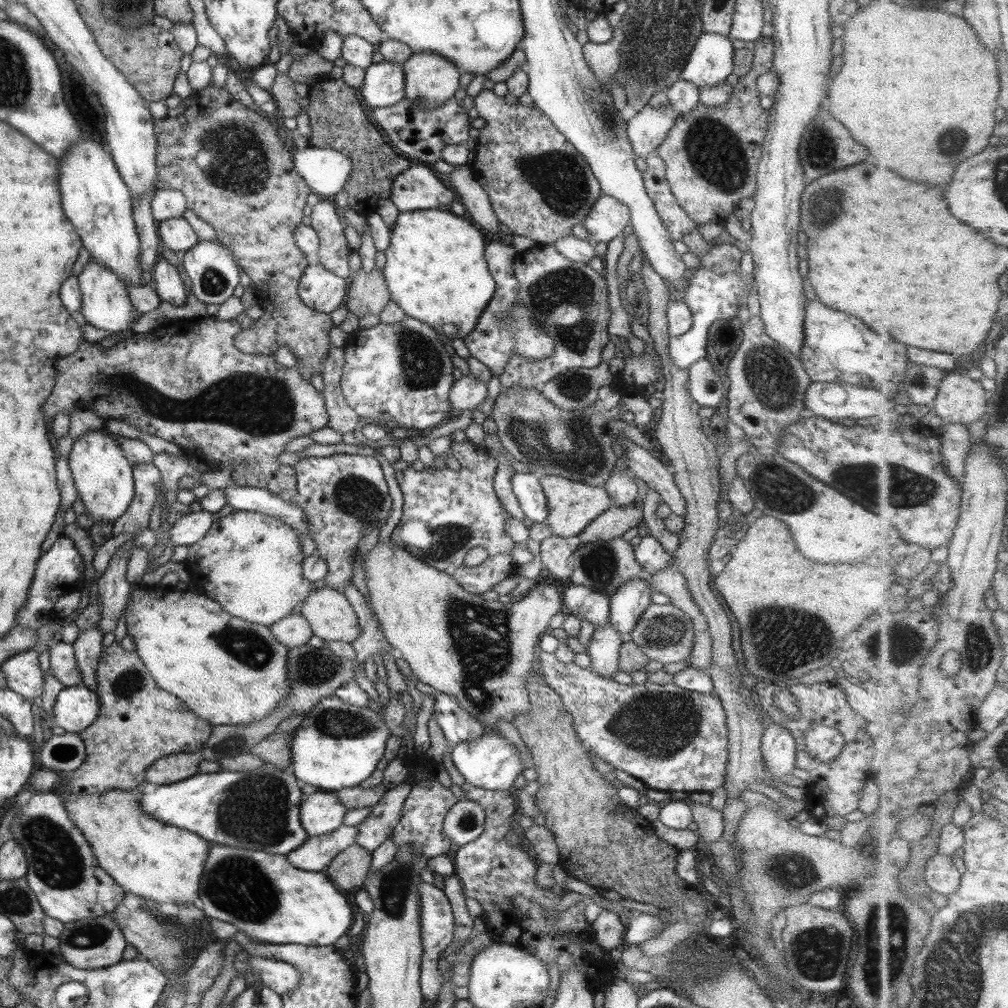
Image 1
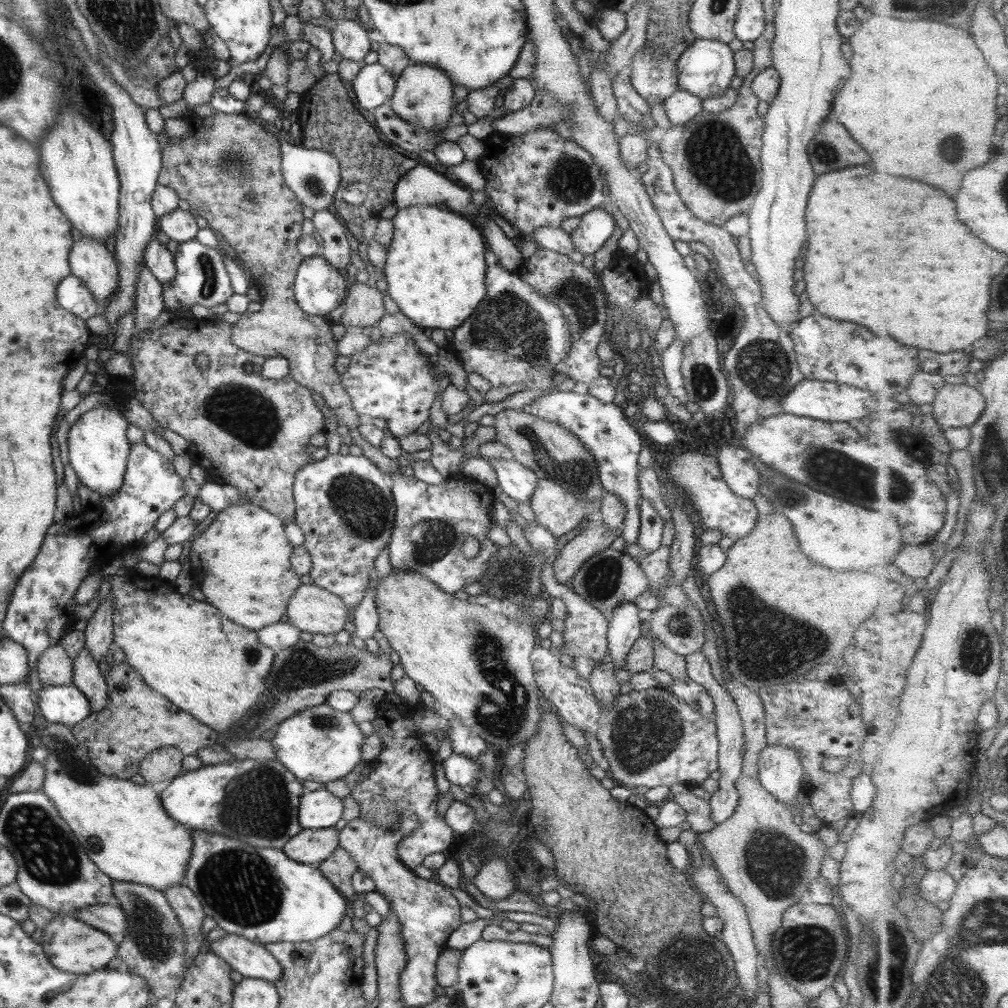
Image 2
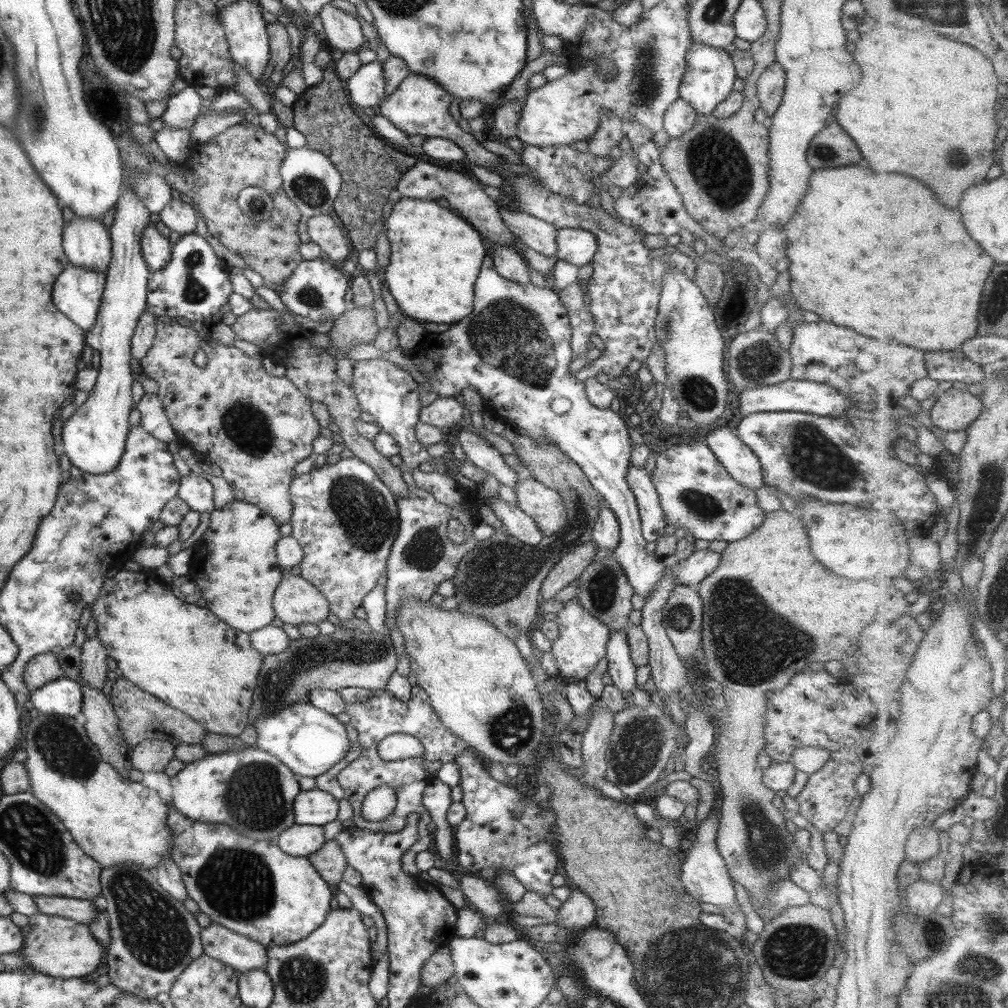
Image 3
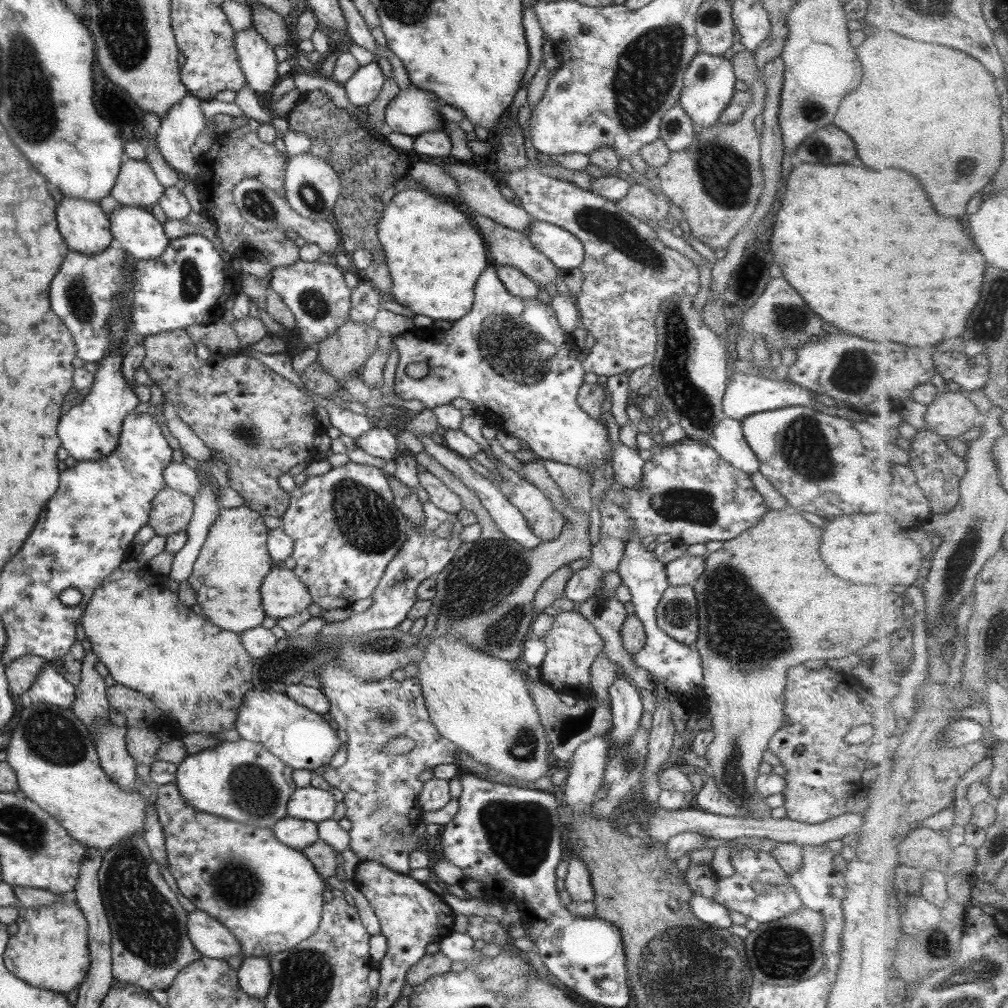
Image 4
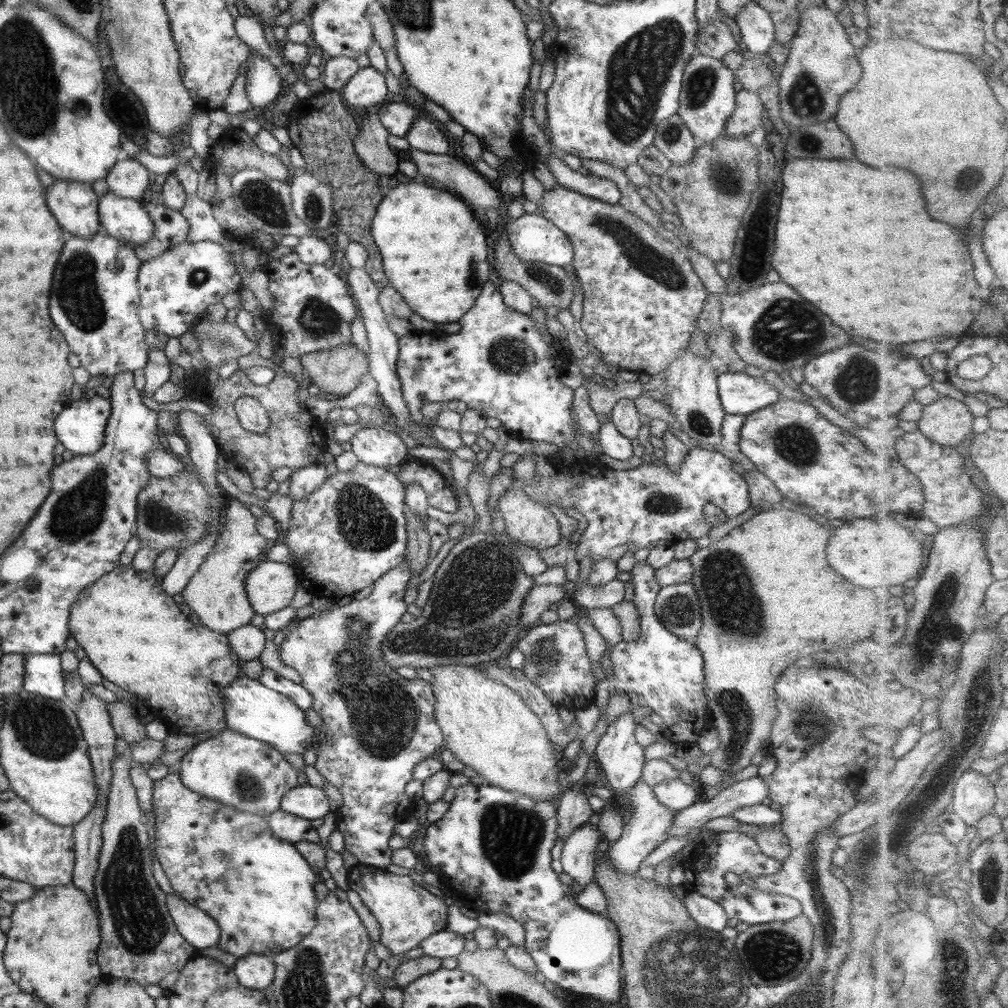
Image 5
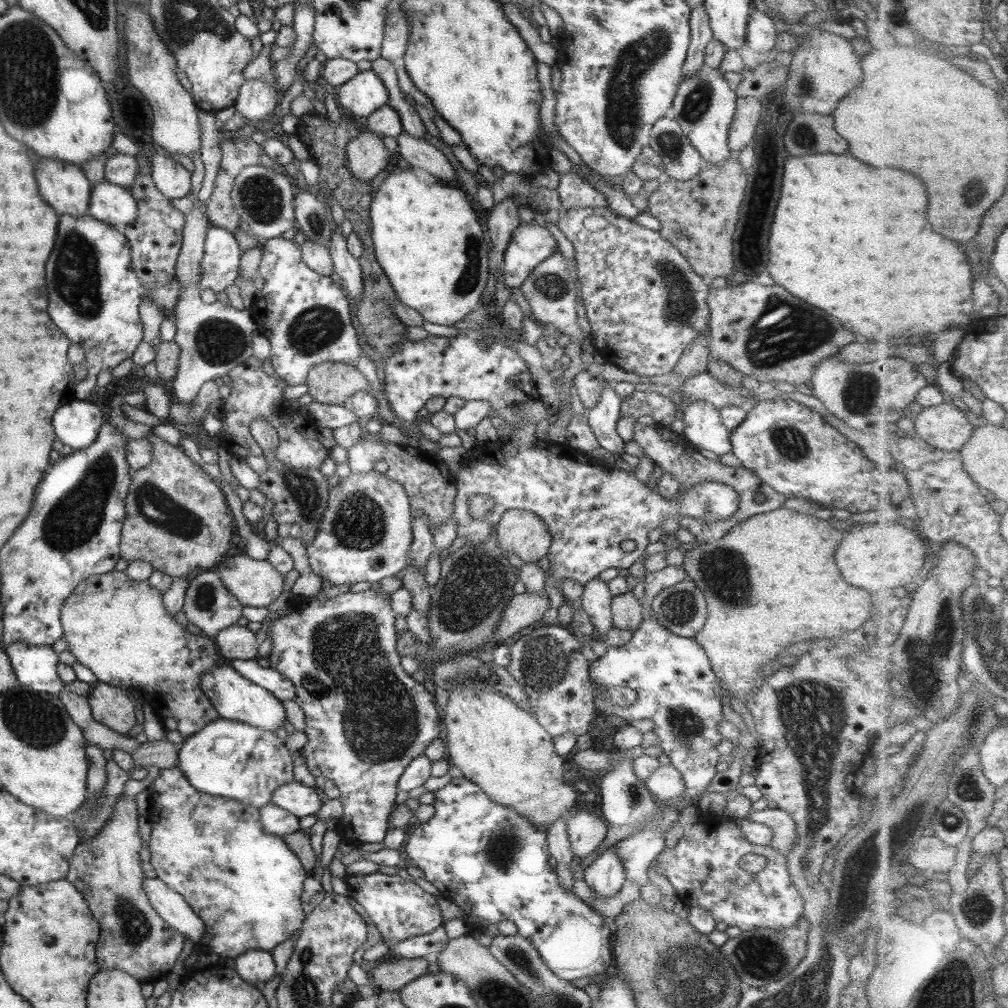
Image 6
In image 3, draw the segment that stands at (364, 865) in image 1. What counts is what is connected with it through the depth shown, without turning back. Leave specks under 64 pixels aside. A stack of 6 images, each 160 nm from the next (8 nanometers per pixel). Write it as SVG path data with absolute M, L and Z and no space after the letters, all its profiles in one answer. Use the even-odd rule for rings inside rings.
M325 841L321 848L308 854L306 859L328 886L335 890L337 883L341 880L341 873L347 866L346 858L339 845L335 841Z

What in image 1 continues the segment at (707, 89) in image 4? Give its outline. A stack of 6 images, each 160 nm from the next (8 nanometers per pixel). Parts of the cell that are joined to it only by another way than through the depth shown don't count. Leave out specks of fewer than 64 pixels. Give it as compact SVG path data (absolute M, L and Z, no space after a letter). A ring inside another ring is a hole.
M701 32L686 58L679 77L698 90L726 83L726 78L733 69L733 53L729 37Z

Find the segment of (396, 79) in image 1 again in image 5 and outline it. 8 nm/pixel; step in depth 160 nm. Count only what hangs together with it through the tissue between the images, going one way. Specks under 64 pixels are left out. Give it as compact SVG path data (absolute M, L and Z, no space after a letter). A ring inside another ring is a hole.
M368 65L367 68L358 68L339 94L349 106L374 109L385 103L387 92L384 76Z

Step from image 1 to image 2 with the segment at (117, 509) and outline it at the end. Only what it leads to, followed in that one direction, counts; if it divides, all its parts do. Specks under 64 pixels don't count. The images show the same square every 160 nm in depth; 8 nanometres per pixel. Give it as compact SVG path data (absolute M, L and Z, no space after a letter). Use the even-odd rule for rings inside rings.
M97 405L77 417L67 432L67 460L76 478L87 488L101 495L110 495L121 486L130 442L126 437L128 422L120 410Z

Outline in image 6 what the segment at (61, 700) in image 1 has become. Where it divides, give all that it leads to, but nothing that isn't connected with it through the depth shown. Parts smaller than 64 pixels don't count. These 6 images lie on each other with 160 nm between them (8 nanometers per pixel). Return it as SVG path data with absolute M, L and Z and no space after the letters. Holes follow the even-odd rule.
M22 642L2 646L19 684L31 692L58 695L64 689L56 673L57 653L51 647Z

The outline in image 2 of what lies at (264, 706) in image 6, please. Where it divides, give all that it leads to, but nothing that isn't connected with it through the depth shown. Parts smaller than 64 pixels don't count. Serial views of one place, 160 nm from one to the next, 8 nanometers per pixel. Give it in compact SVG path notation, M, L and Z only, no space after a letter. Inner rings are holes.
M324 703L320 706L301 709L293 713L289 718L276 724L273 738L270 740L270 747L274 758L277 759L289 772L300 782L310 780L311 782L323 783L329 780L343 778L363 756L360 746L363 735L357 724L353 722L348 712L337 712Z

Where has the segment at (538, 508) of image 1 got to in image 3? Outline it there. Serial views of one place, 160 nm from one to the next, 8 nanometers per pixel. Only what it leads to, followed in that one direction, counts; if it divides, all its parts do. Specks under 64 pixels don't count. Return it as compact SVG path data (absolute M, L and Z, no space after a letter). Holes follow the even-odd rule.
M460 430L456 437L457 444L463 450L467 460L471 460L477 468L490 473L497 482L511 488L514 487L519 476L504 463L495 448L488 447L470 431Z

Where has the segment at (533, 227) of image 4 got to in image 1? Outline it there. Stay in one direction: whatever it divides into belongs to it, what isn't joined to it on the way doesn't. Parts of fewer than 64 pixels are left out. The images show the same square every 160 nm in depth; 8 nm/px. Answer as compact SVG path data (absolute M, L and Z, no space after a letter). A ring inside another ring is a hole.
M601 193L581 224L587 231L589 243L606 243L620 236L623 228L629 225L629 211L617 200Z

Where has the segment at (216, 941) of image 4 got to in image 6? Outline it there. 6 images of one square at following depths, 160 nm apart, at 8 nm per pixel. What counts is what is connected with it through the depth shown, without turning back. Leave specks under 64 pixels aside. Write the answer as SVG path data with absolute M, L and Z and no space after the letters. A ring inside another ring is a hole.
M157 877L143 879L142 889L159 918L185 938L189 938L189 945L197 944L204 926L185 899Z

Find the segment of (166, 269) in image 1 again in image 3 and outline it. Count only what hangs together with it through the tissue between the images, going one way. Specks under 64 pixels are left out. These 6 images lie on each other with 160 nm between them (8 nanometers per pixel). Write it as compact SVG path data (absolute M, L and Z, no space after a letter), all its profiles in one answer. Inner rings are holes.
M154 221L141 229L139 248L149 272L163 268L170 259L169 243L156 230Z

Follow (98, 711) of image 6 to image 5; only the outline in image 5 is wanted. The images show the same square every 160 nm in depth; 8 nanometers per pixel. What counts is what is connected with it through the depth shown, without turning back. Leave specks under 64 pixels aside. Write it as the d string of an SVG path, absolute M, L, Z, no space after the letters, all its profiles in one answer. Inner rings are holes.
M121 701L104 703L109 724L117 738L131 744L146 738L144 726L139 723L135 709Z

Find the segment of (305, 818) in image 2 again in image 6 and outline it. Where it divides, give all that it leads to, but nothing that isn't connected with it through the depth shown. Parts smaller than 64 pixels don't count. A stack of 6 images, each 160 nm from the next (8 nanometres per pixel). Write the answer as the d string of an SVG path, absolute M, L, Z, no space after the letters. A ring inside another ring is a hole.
M296 781L274 788L270 802L297 818L315 814L322 805L315 789Z

